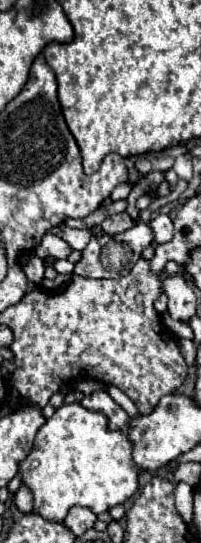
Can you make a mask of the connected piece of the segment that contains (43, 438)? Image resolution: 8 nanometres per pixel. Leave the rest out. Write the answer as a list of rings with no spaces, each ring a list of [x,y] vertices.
[[[74,402],[60,406],[54,412],[54,416],[48,418],[46,424],[38,430],[32,452],[20,464],[20,474],[22,482],[34,494],[34,510],[50,522],[62,522],[72,506],[84,506],[90,508],[94,514],[102,514],[116,504],[128,502],[138,490],[138,476],[140,476],[140,468],[134,464],[132,452],[134,444],[130,442],[126,432],[112,430],[104,414],[90,412]]]

